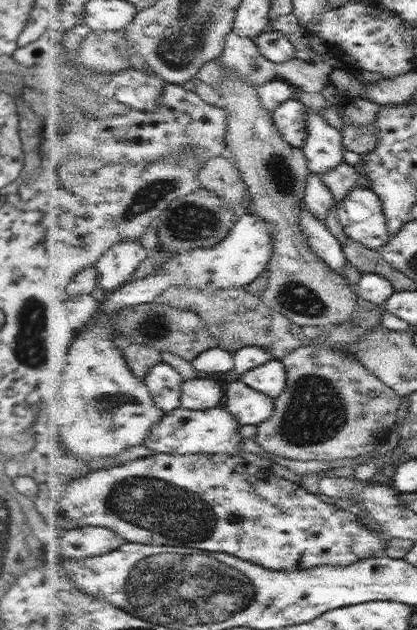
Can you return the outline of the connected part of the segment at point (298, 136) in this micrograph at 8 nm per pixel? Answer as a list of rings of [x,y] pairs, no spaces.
[[[298,97],[280,106],[274,113],[275,125],[289,143],[295,147],[305,147],[310,134],[307,131],[307,114],[311,113],[311,110]]]

